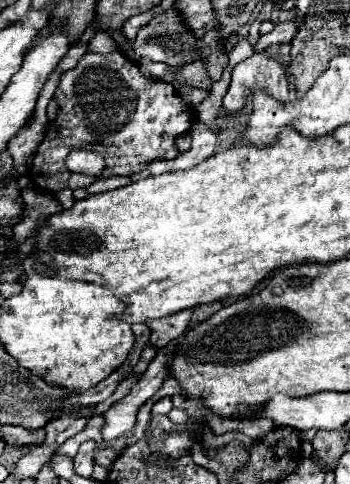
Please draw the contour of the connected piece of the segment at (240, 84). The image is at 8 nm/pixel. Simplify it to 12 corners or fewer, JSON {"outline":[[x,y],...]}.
{"outline":[[266,49],[232,69],[222,101],[242,109],[244,95],[262,91],[290,101],[286,67]]}

